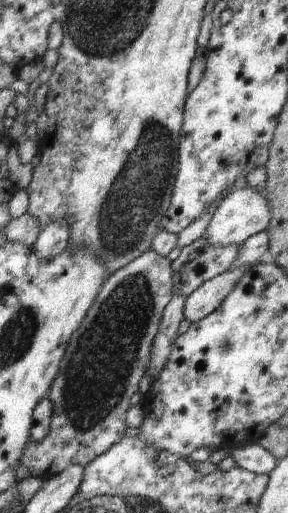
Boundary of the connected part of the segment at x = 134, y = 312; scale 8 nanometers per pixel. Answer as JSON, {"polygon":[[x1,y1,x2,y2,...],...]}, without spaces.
{"polygon":[[149,249,124,268,110,274,101,288,78,330,72,334,60,360,60,371,48,390,47,398,52,404,50,430,40,442,28,438,28,444,20,456,20,465,38,477,58,475,74,464,84,467,129,433,125,419,131,408,130,401,132,395,138,393,139,382,147,373,152,344,161,326,163,311,173,298,171,261,160,258,154,250]]}

